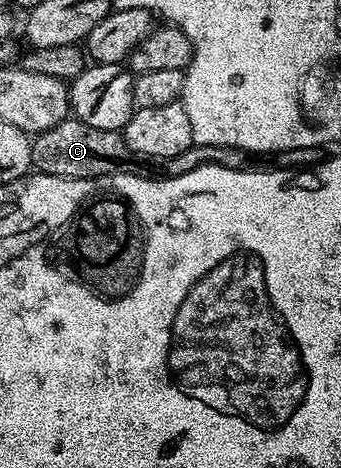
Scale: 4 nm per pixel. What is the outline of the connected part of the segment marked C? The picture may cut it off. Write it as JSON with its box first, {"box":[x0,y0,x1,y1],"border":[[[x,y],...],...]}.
{"box":[31,116,249,180],"border":[[[68,116],[53,128],[34,135],[31,144],[31,165],[38,173],[62,178],[100,178],[114,174],[141,176],[145,180],[169,180],[193,172],[193,168],[202,166],[220,166],[234,170],[246,170],[249,155],[241,148],[229,148],[225,144],[196,146],[192,144],[178,156],[145,156],[134,154],[125,144],[122,133],[105,128],[89,128],[81,119]]]}

